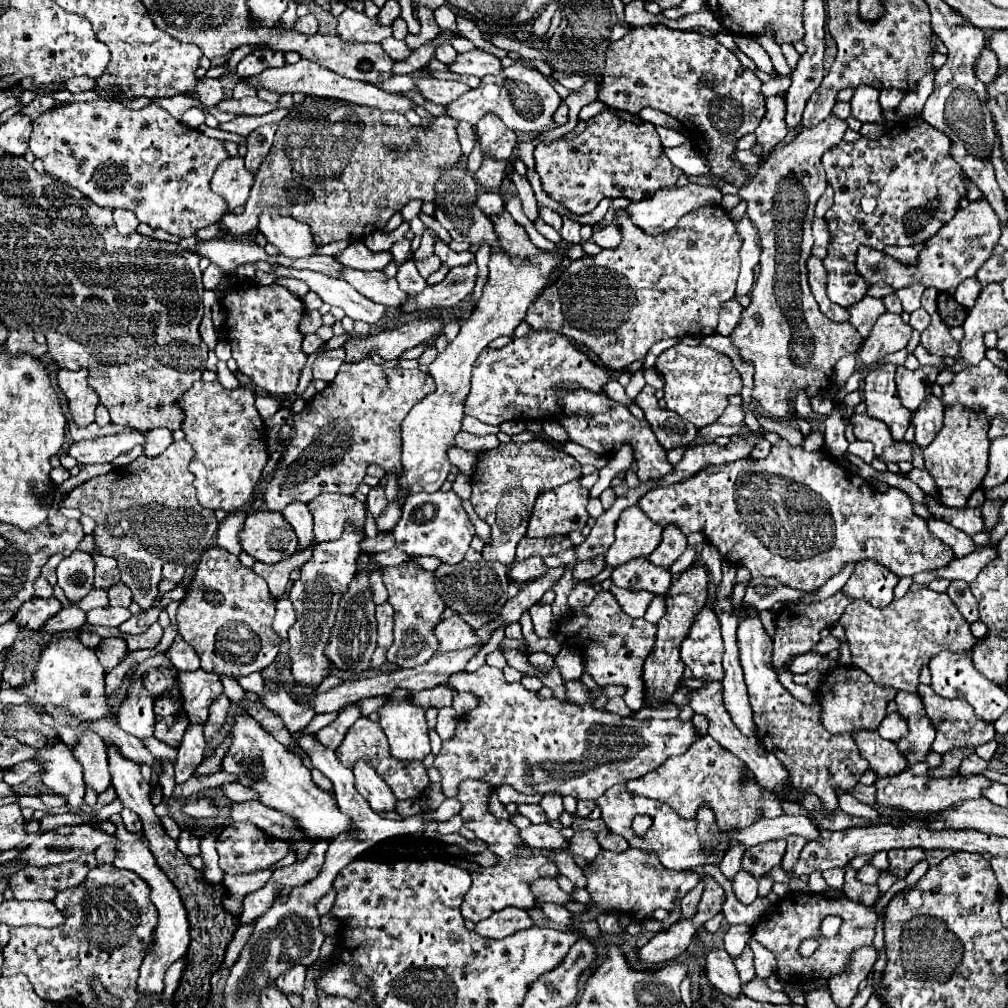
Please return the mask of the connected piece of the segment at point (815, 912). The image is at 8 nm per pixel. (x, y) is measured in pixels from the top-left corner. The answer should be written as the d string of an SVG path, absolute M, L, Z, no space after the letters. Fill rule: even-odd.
M789 893L787 897L779 899L769 913L759 919L753 925L753 939L763 945L765 949L769 949L775 959L777 959L777 977L785 983L797 983L797 979L809 979L809 977L821 977L821 979L829 979L831 975L837 975L845 969L845 965L849 963L849 955L853 949L863 947L863 945L871 945L873 937L875 937L875 923L877 923L877 913L871 907L865 907L857 901L851 899L839 899L833 901L821 893ZM827 915L839 915L843 919L843 927L839 929L839 933L835 937L823 937L821 935L821 921ZM803 939L817 939L821 945L819 949L811 955L811 957L801 957L799 955L799 943Z

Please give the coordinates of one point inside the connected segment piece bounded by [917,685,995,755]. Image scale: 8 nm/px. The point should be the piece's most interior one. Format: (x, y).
(957, 726)

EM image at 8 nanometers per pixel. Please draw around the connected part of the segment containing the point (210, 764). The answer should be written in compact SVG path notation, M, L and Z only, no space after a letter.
M225 735L225 741L219 745L217 751L211 753L211 757L207 757L197 769L195 775L211 775L215 771L221 771L221 759L225 757L225 749L229 747L229 735Z

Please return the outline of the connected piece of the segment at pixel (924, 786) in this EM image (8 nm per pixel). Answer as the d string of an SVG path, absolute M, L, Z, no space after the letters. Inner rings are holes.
M919 763L909 771L901 771L893 777L879 777L875 781L875 803L881 807L891 807L891 809L901 809L911 815L929 815L929 813L939 813L959 801L967 799L977 799L981 797L981 789L985 785L991 785L989 779L977 775L977 777L963 777L963 775L951 775L951 777L941 777L935 779L929 775L927 763Z

